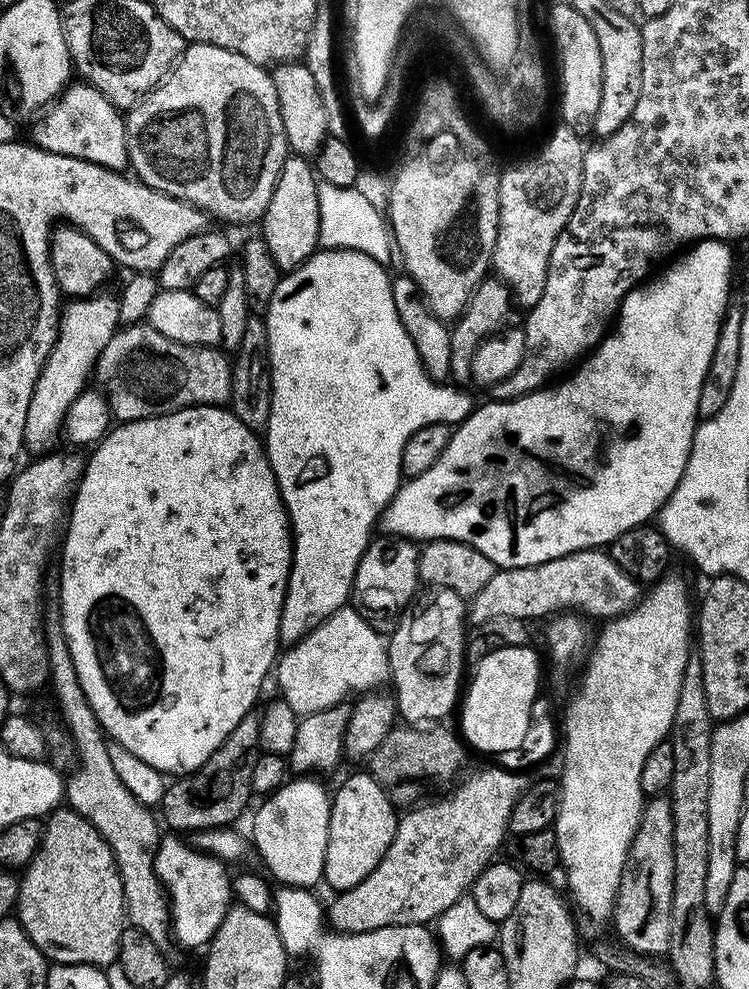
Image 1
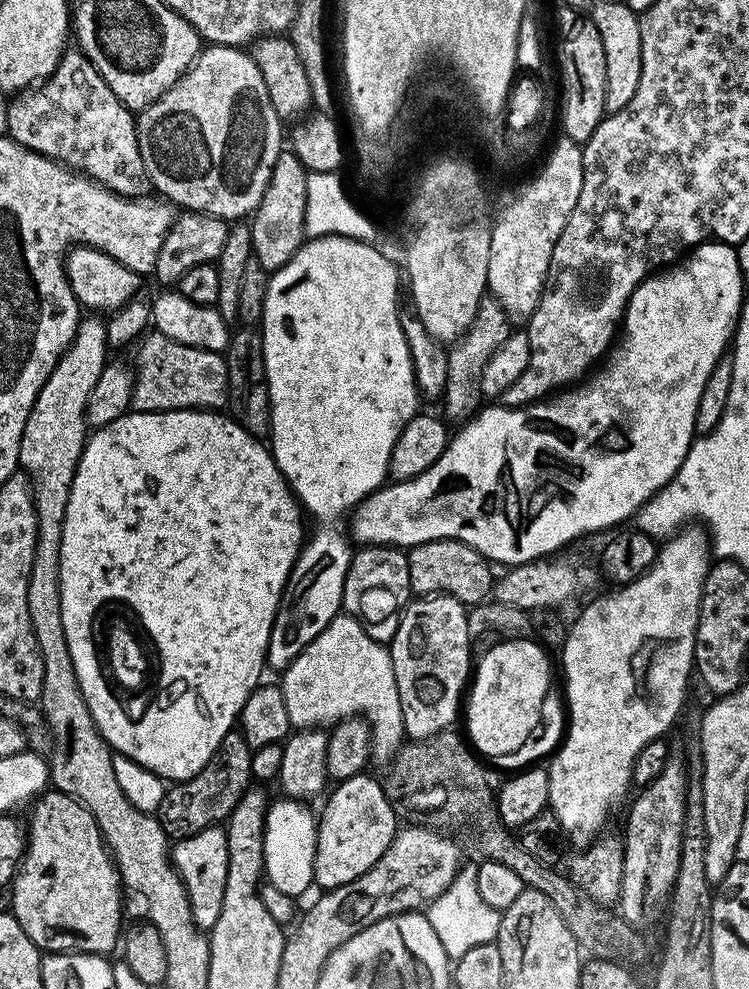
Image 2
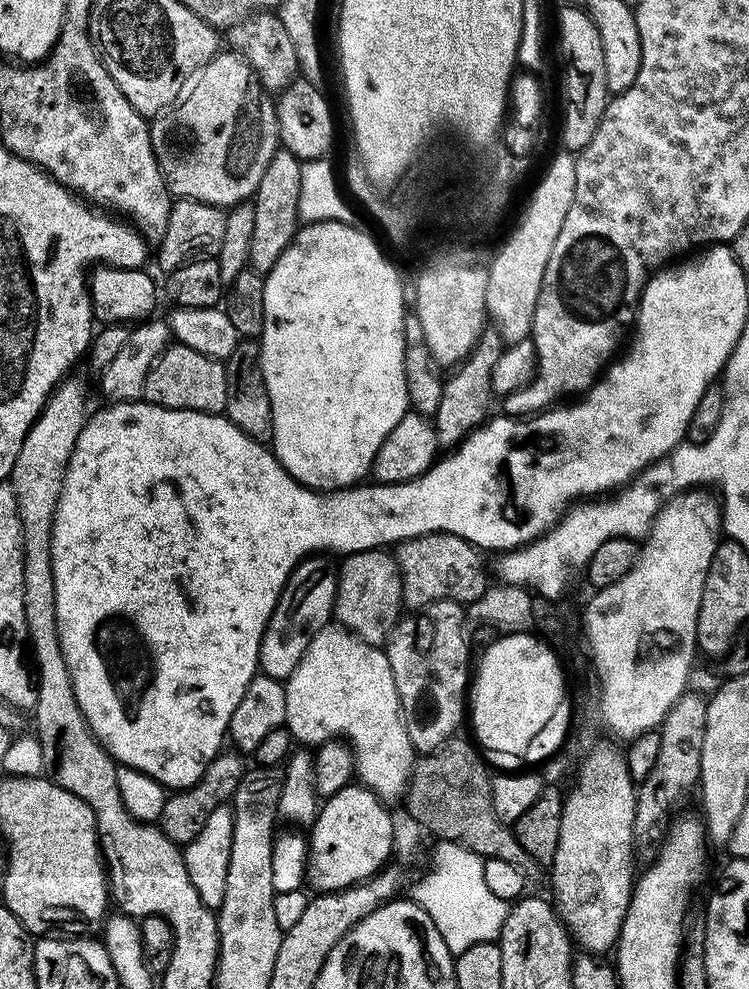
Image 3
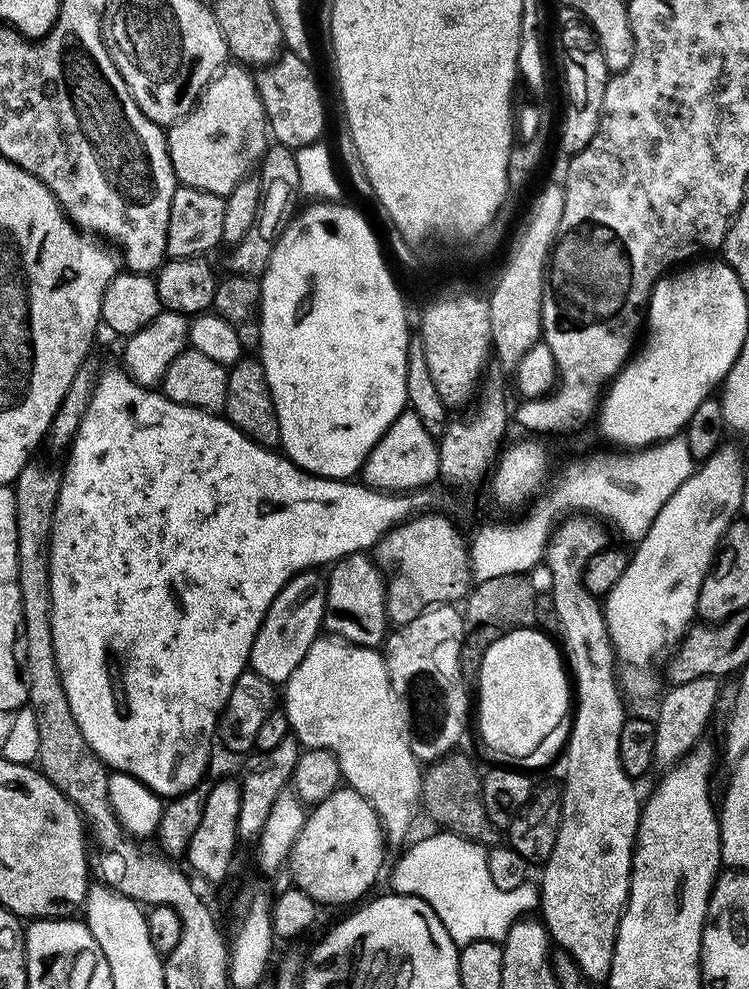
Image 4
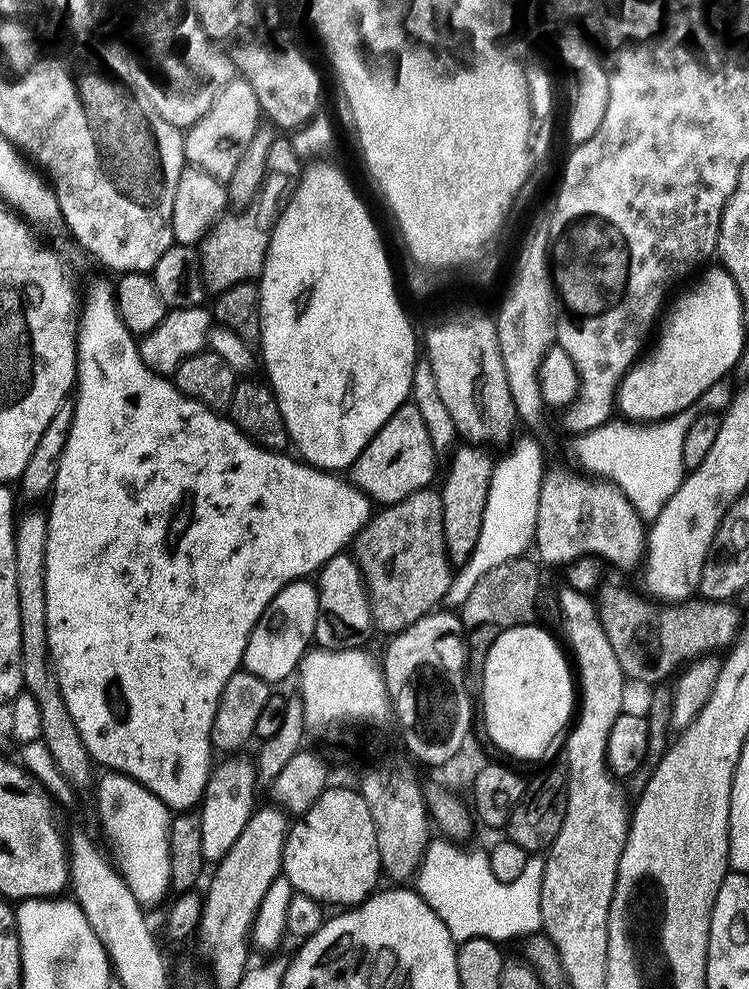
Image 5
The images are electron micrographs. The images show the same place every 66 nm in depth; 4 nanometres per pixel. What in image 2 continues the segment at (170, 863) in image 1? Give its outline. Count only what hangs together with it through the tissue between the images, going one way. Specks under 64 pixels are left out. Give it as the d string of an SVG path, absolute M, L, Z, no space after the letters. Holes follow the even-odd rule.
M211 826L171 845L172 865L188 891L192 907L192 921L201 930L211 930L222 911L222 894L226 894L226 870L228 869L228 834L223 827Z

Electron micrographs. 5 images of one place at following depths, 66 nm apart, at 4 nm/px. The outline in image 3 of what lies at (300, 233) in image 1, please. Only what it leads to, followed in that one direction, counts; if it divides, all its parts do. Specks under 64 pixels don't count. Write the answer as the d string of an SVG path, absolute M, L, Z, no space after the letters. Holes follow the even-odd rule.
M278 150L274 154L266 174L262 174L260 188L254 197L256 205L254 238L250 242L250 254L248 255L251 267L260 274L266 274L271 270L274 262L278 262L278 258L286 250L286 246L290 246L290 242L296 236L301 163L301 160L294 154Z

